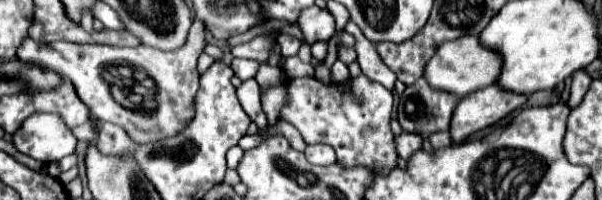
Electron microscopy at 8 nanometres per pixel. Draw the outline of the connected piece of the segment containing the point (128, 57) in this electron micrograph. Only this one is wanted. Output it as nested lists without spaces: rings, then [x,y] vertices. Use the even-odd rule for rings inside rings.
[[[193,20],[187,42],[169,52],[145,44],[135,48],[73,42],[43,44],[25,36],[17,56],[19,60],[53,68],[61,76],[69,78],[77,96],[95,118],[123,126],[137,142],[149,142],[181,132],[181,128],[185,128],[193,118],[193,96],[199,88],[197,58],[205,44],[205,26],[199,20]]]

